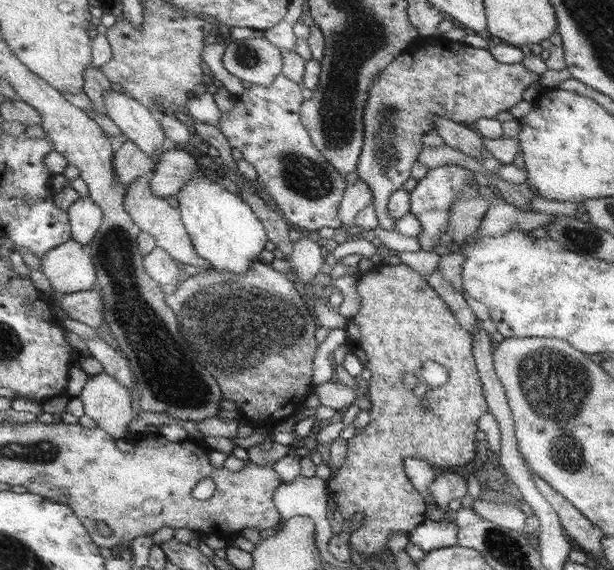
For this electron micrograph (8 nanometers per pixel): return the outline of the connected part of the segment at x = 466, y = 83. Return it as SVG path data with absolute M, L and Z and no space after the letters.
M441 36L435 39L435 42L416 40L400 57L395 58L377 74L364 102L364 140L355 172L358 180L363 181L371 191L371 205L378 225L383 230L393 229L395 219L389 214L389 198L409 178L411 164L419 156L425 134L434 130L435 117L451 120L456 124L474 124L481 119L495 119L499 112L507 111L507 108L522 100L523 90L531 82L538 82L539 77L539 74L531 74L521 63L501 64L483 48L471 48L463 42L448 41Z

